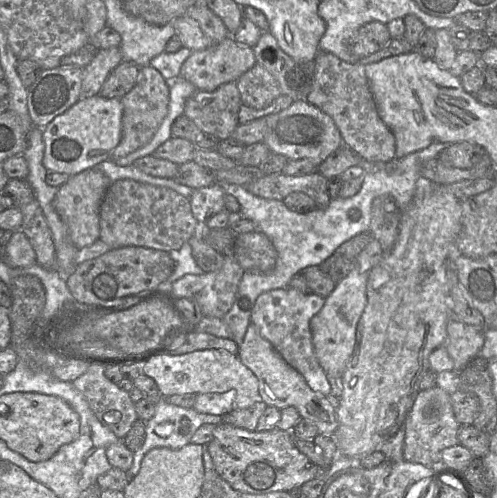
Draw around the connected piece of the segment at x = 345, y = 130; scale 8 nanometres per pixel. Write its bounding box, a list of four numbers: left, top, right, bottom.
[306,51,396,163]

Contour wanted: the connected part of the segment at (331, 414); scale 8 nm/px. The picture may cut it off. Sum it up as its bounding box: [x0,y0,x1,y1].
[238,321,338,435]

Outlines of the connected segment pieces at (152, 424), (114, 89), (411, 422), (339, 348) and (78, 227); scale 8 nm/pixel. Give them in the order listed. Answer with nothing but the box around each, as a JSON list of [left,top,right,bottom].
[[126,397,221,481],[99,60,141,98],[403,386,461,467],[310,266,368,377],[53,168,110,249]]

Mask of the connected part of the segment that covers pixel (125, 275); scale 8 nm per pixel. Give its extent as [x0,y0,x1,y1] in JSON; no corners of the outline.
[66,246,175,304]

